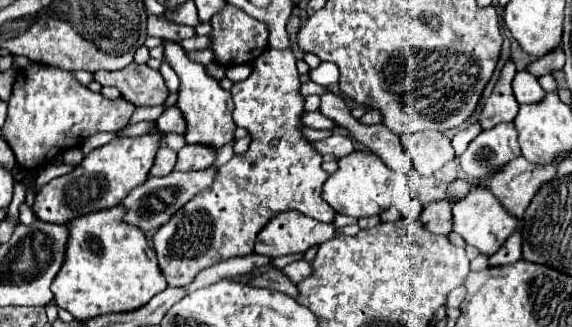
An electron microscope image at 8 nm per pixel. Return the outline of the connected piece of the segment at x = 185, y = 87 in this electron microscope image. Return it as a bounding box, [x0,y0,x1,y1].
[164,43,234,149]

